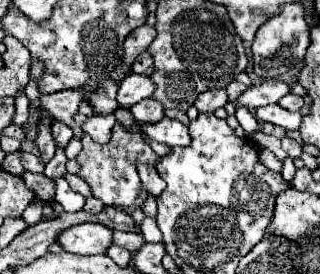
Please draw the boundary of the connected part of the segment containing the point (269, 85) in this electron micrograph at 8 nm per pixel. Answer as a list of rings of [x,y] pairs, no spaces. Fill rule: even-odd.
[[[265,80],[259,86],[249,86],[245,94],[235,102],[235,106],[247,106],[247,108],[261,108],[267,104],[279,102],[285,94],[291,92],[291,84],[285,80]]]

